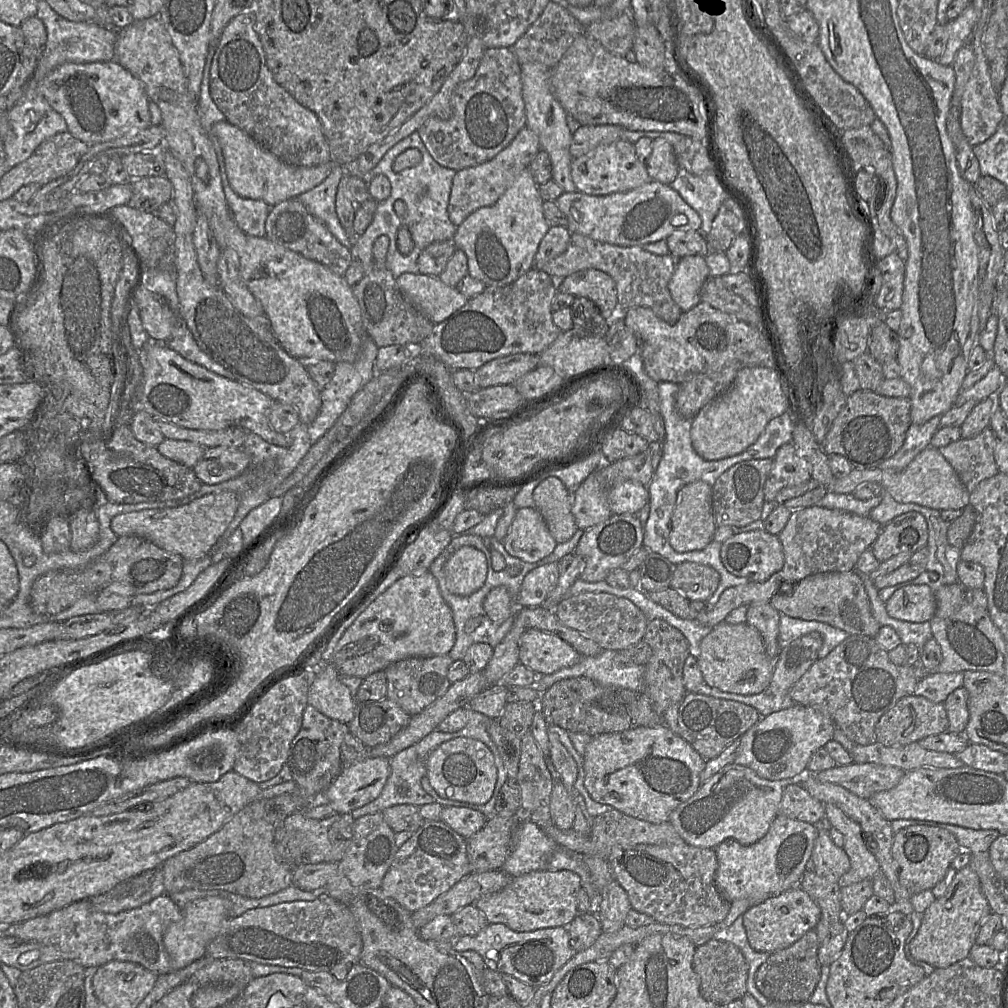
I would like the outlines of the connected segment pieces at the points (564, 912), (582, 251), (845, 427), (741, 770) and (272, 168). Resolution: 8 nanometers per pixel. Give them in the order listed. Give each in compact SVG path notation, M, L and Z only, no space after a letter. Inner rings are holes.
M532 871L512 877L504 888L482 896L474 905L490 924L501 923L516 932L553 927L567 929L578 914L576 895L580 888L580 877L572 871Z
M572 233L564 253L550 260L543 270L550 276L567 277L585 269L597 269L610 275L616 283L618 302L624 310L648 307L668 324L675 324L683 311L672 299L668 283L680 258L668 253L655 255L641 246L622 247L593 240L579 233Z
M858 389L847 397L845 406L822 443L822 448L828 456L836 454L846 458L853 469L878 468L902 447L911 424L909 397L890 398L874 391Z
M732 763L725 766L687 801L680 804L669 816L668 822L684 842L690 846L715 849L726 839L734 839L743 846L750 846L762 839L779 813L783 790L792 781L770 781L759 777L748 767Z
M227 120L215 123L213 132L223 150L226 173L232 189L244 198L264 200L270 207L297 198L316 187L327 178L334 165L338 165L332 160L313 167L288 164Z

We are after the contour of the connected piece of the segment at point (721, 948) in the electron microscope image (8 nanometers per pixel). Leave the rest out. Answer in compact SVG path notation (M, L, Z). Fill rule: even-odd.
M711 939L696 947L693 969L699 976L701 996L708 1002L722 1007L747 994L748 963L740 949L730 942Z

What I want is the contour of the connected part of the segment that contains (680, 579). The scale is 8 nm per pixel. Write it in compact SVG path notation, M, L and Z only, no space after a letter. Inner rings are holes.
M694 562L676 565L670 586L681 592L689 601L706 602L716 591L719 573L710 566Z

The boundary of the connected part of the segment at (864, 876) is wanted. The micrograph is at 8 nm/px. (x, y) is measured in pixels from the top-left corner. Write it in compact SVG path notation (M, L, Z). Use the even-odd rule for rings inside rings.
M825 805L825 822L844 836L843 849L850 861L849 871L841 877L840 885L849 886L863 880L872 880L881 871L874 854L869 850L861 827L838 807Z

